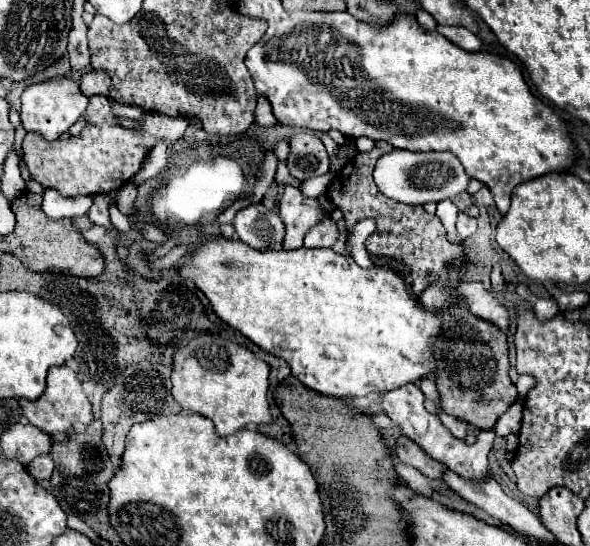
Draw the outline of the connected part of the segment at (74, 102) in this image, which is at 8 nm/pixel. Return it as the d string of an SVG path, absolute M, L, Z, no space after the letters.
M51 79L45 83L31 85L21 95L21 123L25 131L37 133L47 141L55 141L61 133L69 131L69 127L85 113L89 99L81 93L79 85L73 79Z

